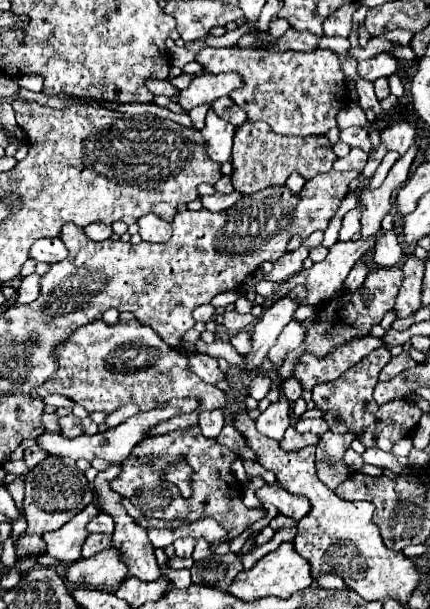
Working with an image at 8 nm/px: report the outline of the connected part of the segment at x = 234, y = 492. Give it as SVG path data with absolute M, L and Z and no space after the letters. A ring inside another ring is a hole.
M195 426L195 428L187 428L183 432L171 432L171 434L163 434L163 436L147 436L143 438L133 450L131 454L127 456L125 462L121 462L121 472L115 480L111 480L111 488L129 498L147 518L163 518L163 520L171 520L171 518L181 518L181 520L199 520L199 518L213 518L219 522L219 526L225 528L227 532L227 538L225 540L217 540L213 542L213 546L219 546L223 542L231 542L235 536L239 536L249 524L261 520L267 510L265 508L247 508L241 500L241 484L239 480L235 478L233 470L231 470L231 464L237 460L237 454L231 452L227 446L221 446L217 444L215 438L207 438L201 434L201 430ZM175 462L185 462L193 468L193 474L191 474L191 498L183 498L179 488L171 482L167 482L163 478L163 474L167 472L167 468Z

